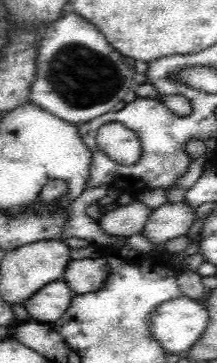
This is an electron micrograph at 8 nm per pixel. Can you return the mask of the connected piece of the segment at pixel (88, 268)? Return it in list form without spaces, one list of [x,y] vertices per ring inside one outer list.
[[[95,256],[71,260],[63,272],[62,279],[71,291],[83,295],[101,290],[109,274],[111,267],[107,265],[107,261],[102,256]]]

